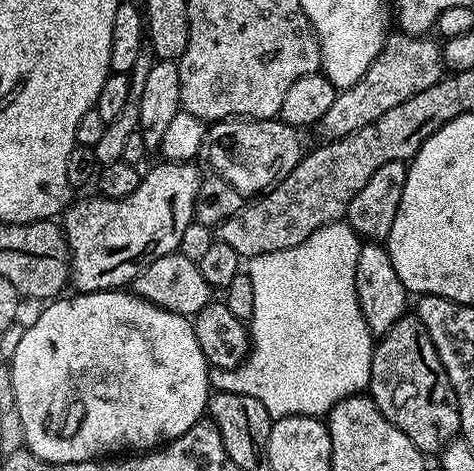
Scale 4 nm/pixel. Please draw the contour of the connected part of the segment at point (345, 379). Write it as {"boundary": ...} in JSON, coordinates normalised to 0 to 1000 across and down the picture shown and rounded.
{"boundary":[[[734,471],[692,476],[631,522],[557,535],[523,554],[521,575],[538,599],[538,658],[530,682],[525,756],[502,781],[449,781],[443,826],[546,845],[578,883],[684,885],[724,845],[768,834],[783,803],[791,715],[762,665],[749,616],[749,565],[764,512]]]}

